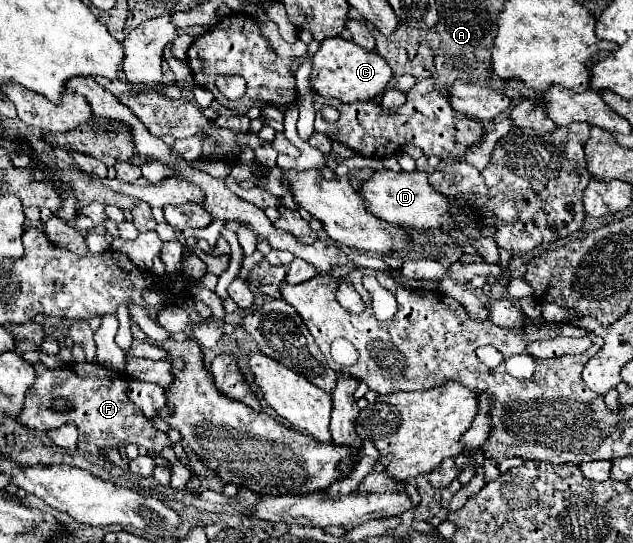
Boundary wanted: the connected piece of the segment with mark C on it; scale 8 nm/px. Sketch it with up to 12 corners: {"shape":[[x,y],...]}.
{"shape":[[327,38],[311,88],[347,104],[377,98],[393,70],[353,40]]}

